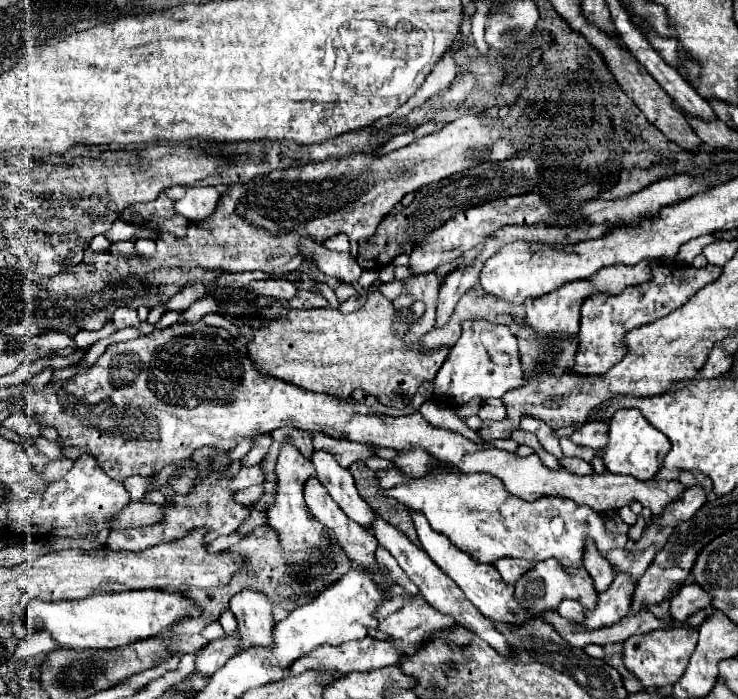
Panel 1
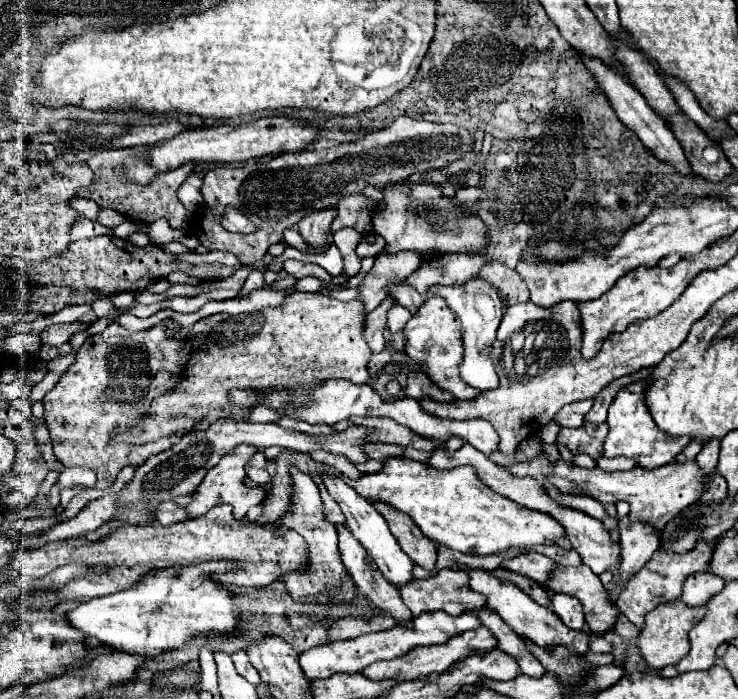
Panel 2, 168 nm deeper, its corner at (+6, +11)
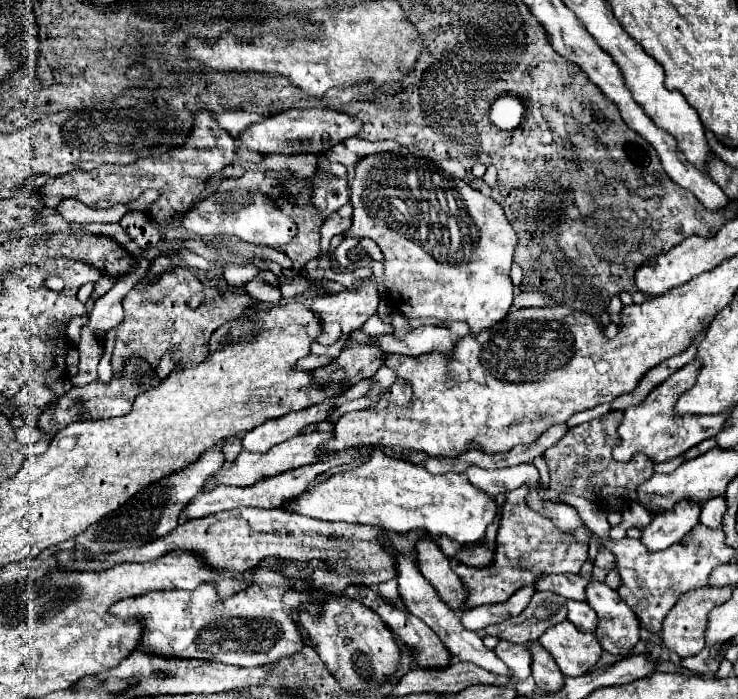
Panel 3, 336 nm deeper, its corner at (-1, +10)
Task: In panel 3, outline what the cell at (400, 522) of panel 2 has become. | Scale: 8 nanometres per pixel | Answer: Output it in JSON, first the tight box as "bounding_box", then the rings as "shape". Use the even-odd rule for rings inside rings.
{"bounding_box":[417,538,467,610],"shape":[[[427,538],[421,540],[417,544],[417,564],[419,564],[419,572],[423,574],[423,578],[427,578],[427,582],[431,582],[431,586],[435,588],[435,592],[439,594],[439,598],[443,598],[443,602],[447,602],[447,606],[451,606],[451,610],[465,610],[465,598],[467,598],[467,590],[461,582],[461,578],[453,572],[451,562],[447,558],[443,558],[441,550],[437,544],[429,542]]]}

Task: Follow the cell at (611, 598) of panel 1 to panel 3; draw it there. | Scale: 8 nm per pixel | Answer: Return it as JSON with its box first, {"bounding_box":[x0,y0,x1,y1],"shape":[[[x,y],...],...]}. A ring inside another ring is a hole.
{"bounding_box":[641,502,701,550],"shape":[[[679,502],[675,510],[667,510],[657,514],[647,528],[641,528],[641,542],[649,550],[665,550],[679,542],[685,534],[697,526],[701,514],[701,506],[691,506],[691,502]]]}

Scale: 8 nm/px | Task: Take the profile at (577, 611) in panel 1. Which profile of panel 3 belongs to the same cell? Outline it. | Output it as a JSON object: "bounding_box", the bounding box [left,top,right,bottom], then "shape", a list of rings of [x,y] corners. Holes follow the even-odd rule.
{"bounding_box":[567,600,597,632],"shape":[[[569,600],[569,602],[567,602],[567,608],[569,608],[569,616],[567,616],[567,618],[569,618],[581,632],[595,632],[597,614],[595,614],[595,610],[593,610],[587,602]]]}

